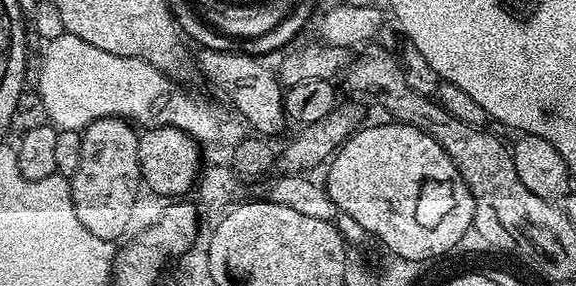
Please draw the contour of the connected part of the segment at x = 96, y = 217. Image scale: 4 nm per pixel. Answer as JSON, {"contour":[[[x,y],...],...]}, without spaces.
{"contour":[[[100,118],[83,130],[81,139],[83,156],[79,160],[79,172],[75,172],[69,183],[75,216],[79,216],[79,224],[87,232],[103,240],[124,239],[125,229],[133,222],[137,193],[143,190],[138,131],[124,118]]]}

